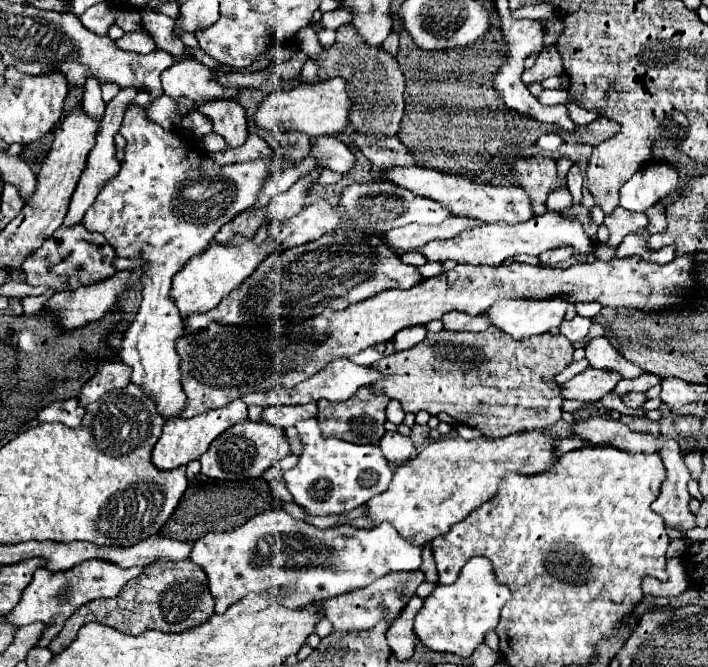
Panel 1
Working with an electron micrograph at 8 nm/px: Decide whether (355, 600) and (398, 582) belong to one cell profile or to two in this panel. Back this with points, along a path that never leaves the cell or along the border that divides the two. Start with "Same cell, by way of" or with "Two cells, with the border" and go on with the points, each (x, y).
Same cell, by way of (380, 586)

